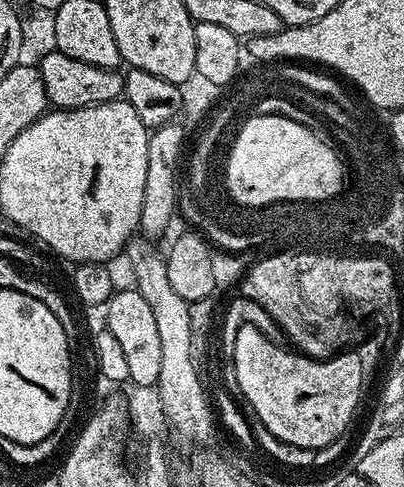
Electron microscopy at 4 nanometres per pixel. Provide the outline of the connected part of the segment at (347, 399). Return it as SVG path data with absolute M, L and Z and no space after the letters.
M250 325L242 327L234 339L232 362L238 375L238 387L242 387L242 395L250 407L254 407L260 424L282 439L282 443L290 443L301 451L322 449L347 434L348 424L360 405L360 392L366 384L359 352L341 351L327 359L317 359L284 345L275 345L258 327Z

